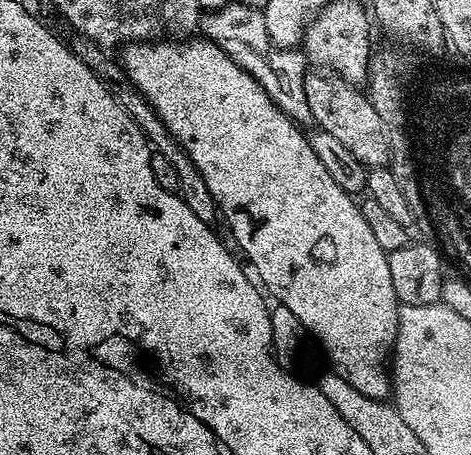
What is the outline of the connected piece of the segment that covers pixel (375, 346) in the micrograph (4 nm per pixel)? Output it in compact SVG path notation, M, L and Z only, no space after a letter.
M189 36L184 40L130 42L120 51L120 54L119 65L129 85L135 87L148 100L150 108L159 116L159 120L163 120L167 132L171 132L171 136L185 149L187 156L191 156L191 160L199 168L199 176L203 176L203 180L207 180L207 188L211 188L211 196L217 201L217 208L223 215L223 222L225 218L226 224L229 225L227 227L228 233L233 234L235 240L239 240L239 248L244 261L250 267L253 265L257 269L258 275L256 274L256 277L259 279L260 285L270 295L273 293L280 305L291 308L295 320L299 320L299 324L303 324L306 335L312 341L314 338L325 349L325 354L329 357L330 362L328 365L336 371L339 377L355 388L356 392L361 392L363 396L388 399L391 394L391 374L386 366L398 336L397 311L399 309L399 303L395 296L395 284L391 284L389 255L386 250L379 248L375 235L371 233L371 228L367 225L367 220L363 220L363 212L355 198L353 202L352 196L347 192L348 189L335 184L335 180L331 180L331 172L327 172L327 168L323 168L323 164L319 164L319 156L315 156L306 131L272 102L271 96L263 90L256 79L240 67L227 52L223 52L221 48L204 36Z

